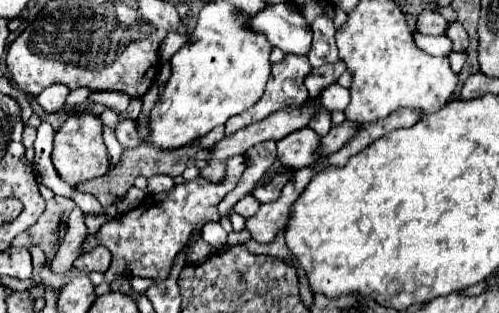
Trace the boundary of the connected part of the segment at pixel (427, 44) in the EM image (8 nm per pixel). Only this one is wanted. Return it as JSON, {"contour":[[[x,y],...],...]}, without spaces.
{"contour":[[[413,33],[413,43],[423,49],[429,55],[443,55],[447,57],[451,53],[451,39],[447,35],[439,35],[439,37],[431,37],[431,35],[423,35],[423,33]]]}

